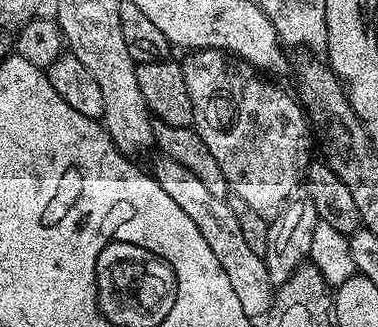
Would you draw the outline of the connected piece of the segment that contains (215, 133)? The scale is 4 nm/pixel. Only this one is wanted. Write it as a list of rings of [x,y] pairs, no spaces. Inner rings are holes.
[[[203,47],[186,55],[189,56],[182,58],[180,65],[183,81],[187,81],[187,93],[191,93],[193,127],[199,137],[203,137],[207,149],[211,149],[215,161],[219,161],[219,169],[223,169],[223,177],[227,177],[230,192],[243,197],[243,201],[247,201],[247,205],[251,205],[259,217],[267,221],[279,217],[283,205],[302,186],[303,176],[311,162],[311,123],[302,104],[292,94],[289,96],[283,88],[268,83],[264,74],[238,55],[216,51],[213,47]]]

